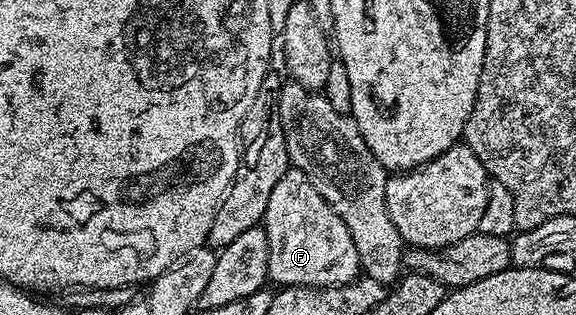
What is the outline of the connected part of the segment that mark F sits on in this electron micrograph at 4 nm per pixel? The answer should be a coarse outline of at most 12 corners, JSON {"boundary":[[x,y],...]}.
{"boundary":[[288,167],[262,221],[268,278],[337,288],[361,275],[346,222]]}

